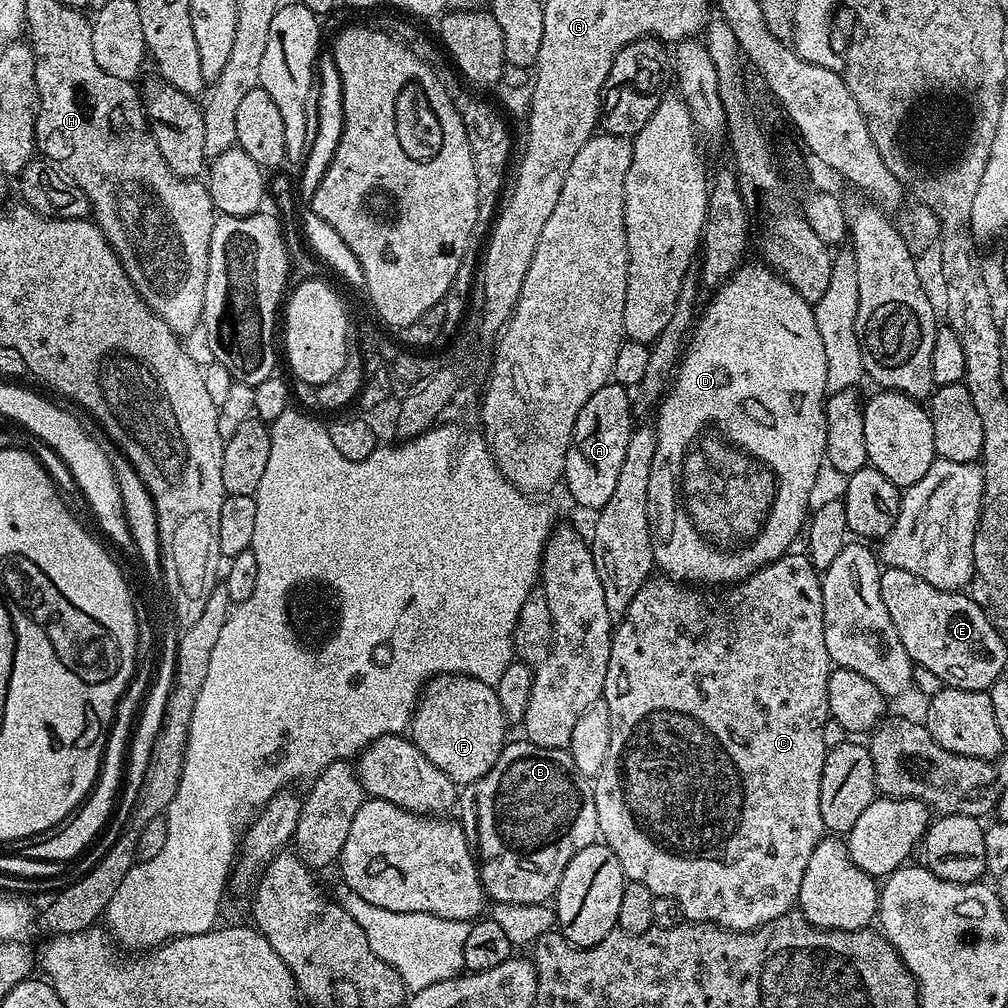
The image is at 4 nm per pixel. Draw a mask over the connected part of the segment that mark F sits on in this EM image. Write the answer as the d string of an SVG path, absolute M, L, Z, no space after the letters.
M433 676L412 713L412 743L457 786L481 780L498 762L510 727L493 685L473 676Z

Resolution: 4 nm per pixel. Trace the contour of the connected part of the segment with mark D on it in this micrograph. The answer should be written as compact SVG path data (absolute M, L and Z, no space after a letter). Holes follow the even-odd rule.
M761 262L747 264L748 263L745 263L743 266L737 268L735 276L731 277L727 282L721 283L719 287L713 291L717 292L713 294L712 301L705 306L704 313L702 313L703 308L699 313L698 319L694 324L694 331L691 333L690 339L687 341L686 347L683 349L682 355L679 358L678 367L674 372L674 379L671 381L670 387L663 394L658 410L658 413L660 412L658 420L654 422L656 430L656 449L654 450L654 462L650 470L650 490L648 491L648 521L652 527L652 559L655 567L659 569L659 571L660 568L664 571L661 573L666 574L667 579L677 582L695 582L700 586L734 584L737 580L744 580L750 574L754 574L762 566L774 562L779 556L785 555L785 553L793 547L792 539L794 539L799 532L801 535L802 529L805 527L806 517L810 512L808 499L811 498L812 491L816 488L816 475L820 472L820 464L822 468L827 424L825 405L830 393L826 386L826 350L822 347L822 334L818 332L816 313L813 305L808 304L806 298L802 298L802 294L798 294L798 290L794 290L794 286L790 286L783 276L780 276L776 271L772 271L767 264ZM784 452L804 452L804 456L784 456Z

